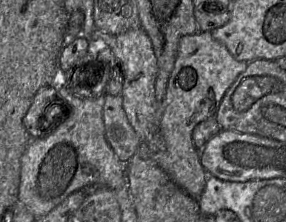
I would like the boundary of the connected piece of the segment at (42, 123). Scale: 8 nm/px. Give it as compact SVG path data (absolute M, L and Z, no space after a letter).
M57 84L41 88L32 101L32 104L23 118L24 126L31 139L39 138L46 133L50 117L60 106L60 94Z

